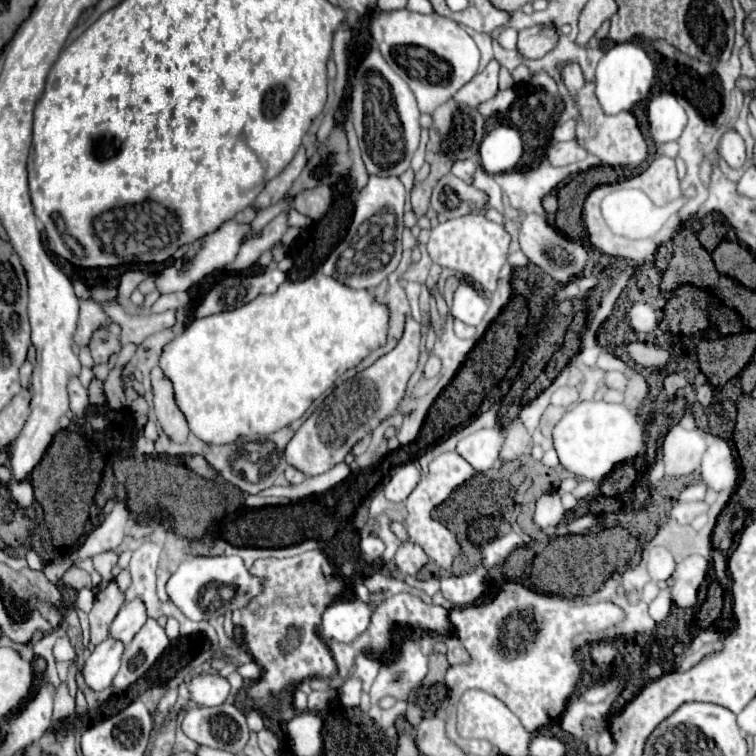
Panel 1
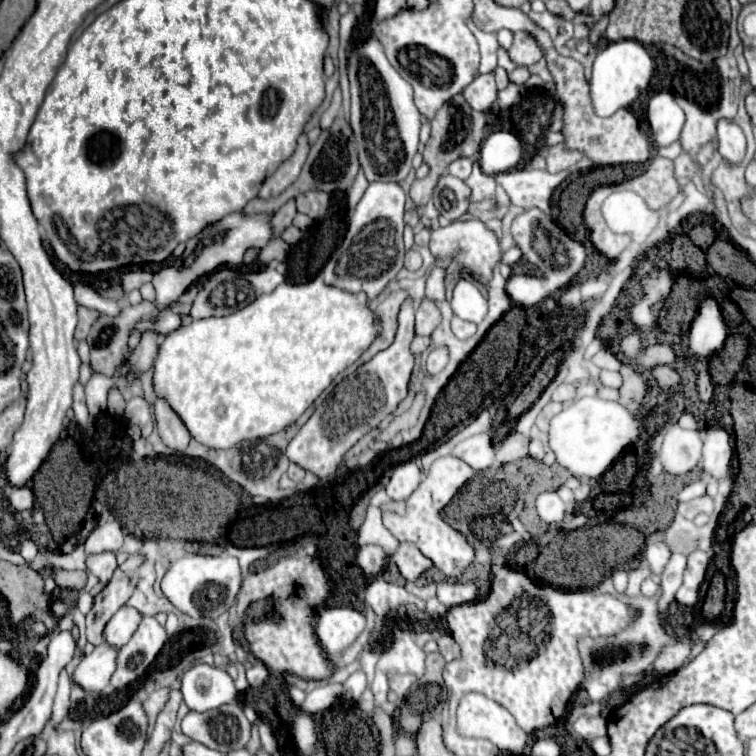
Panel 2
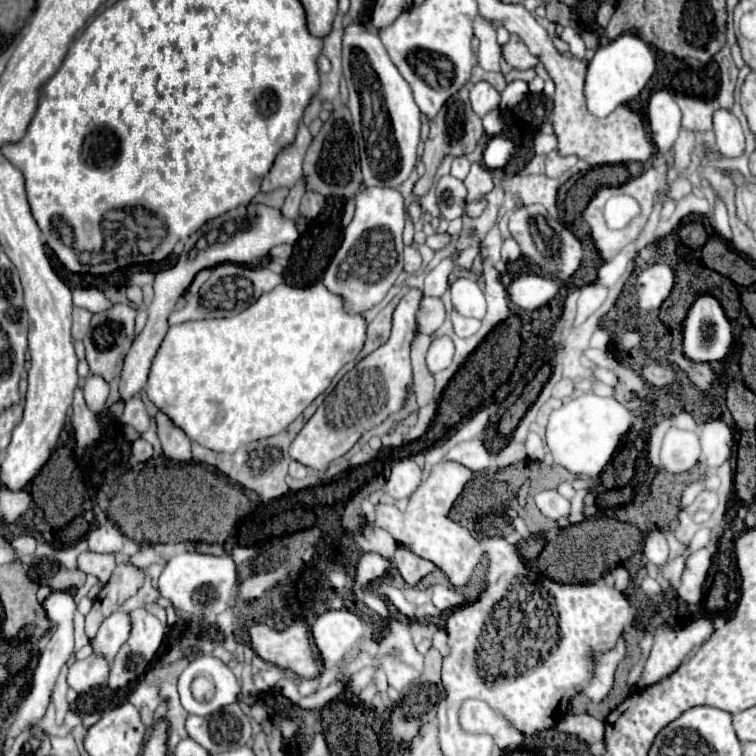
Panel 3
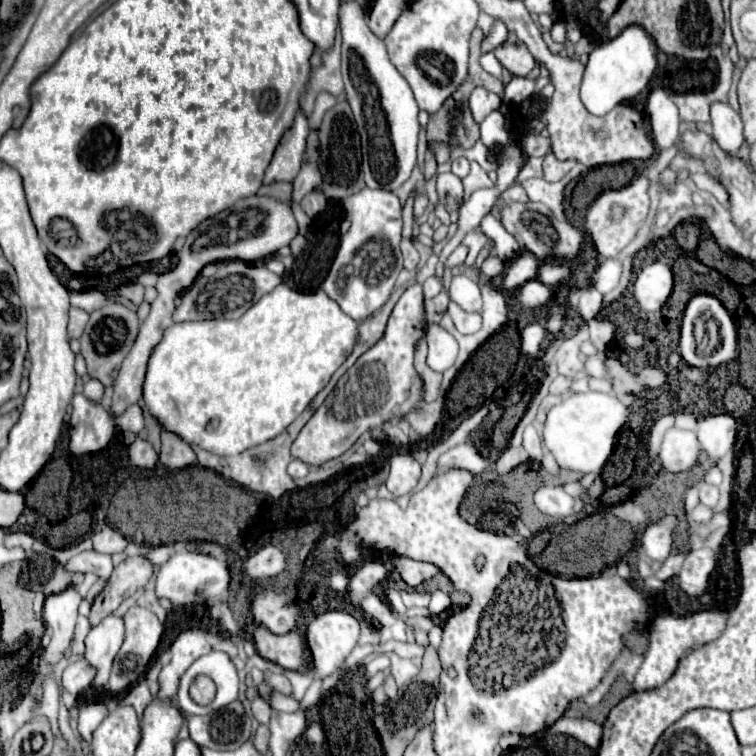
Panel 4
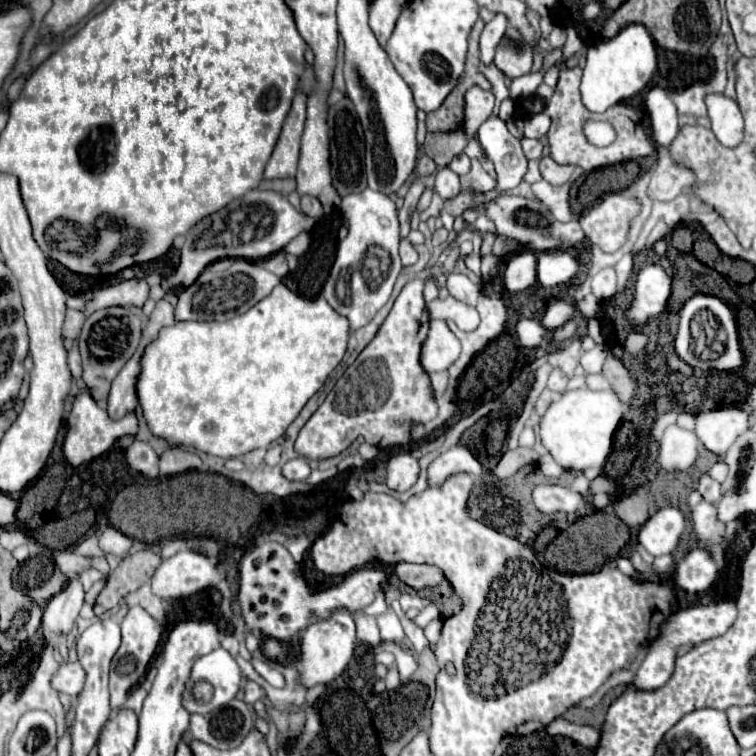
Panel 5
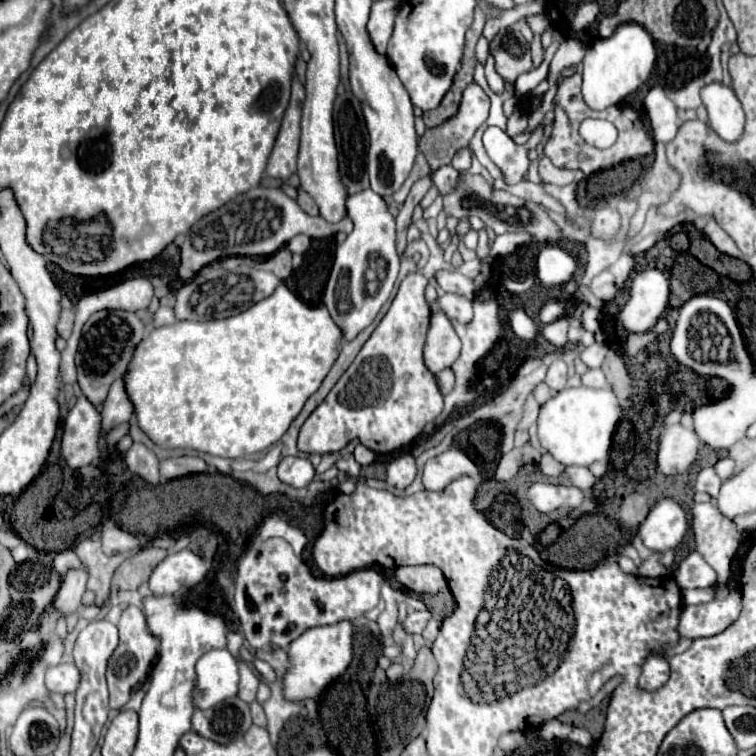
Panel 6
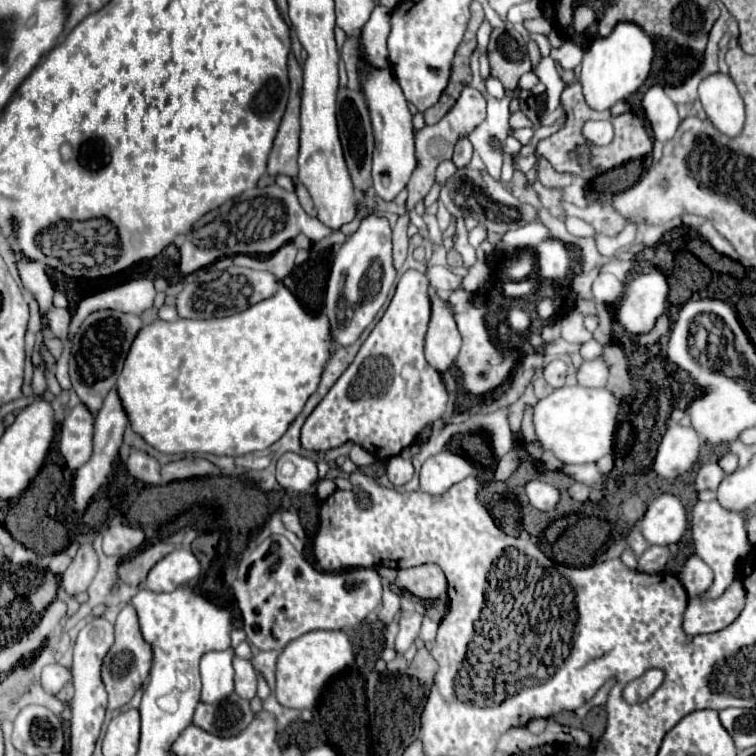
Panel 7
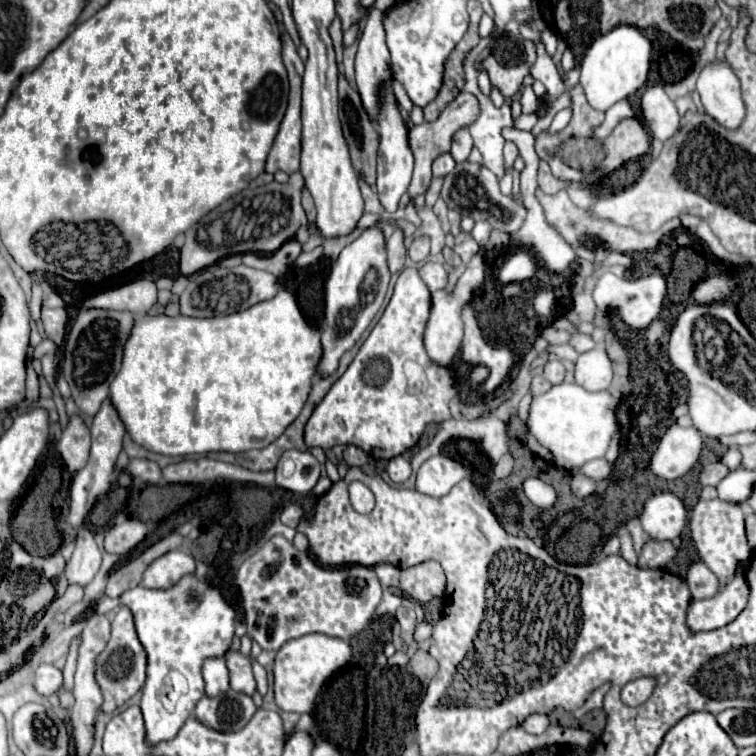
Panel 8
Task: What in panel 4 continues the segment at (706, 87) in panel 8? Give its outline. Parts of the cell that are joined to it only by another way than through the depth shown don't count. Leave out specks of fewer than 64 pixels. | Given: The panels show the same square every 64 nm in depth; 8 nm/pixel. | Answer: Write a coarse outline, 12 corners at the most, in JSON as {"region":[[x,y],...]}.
{"region":[[712,102],[714,140],[736,154],[742,118],[728,102]]}

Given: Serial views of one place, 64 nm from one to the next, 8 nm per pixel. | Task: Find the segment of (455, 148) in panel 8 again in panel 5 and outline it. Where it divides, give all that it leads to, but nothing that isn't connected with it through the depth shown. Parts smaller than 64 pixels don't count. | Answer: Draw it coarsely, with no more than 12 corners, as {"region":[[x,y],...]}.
{"region":[[460,154],[450,162],[456,174],[470,172],[470,158]]}

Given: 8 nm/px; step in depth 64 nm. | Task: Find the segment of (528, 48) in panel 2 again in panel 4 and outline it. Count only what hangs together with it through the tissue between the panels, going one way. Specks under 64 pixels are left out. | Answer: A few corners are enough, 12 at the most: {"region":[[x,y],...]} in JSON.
{"region":[[514,32],[494,50],[498,62],[514,76],[534,68],[534,56]]}

